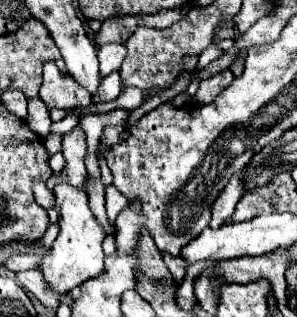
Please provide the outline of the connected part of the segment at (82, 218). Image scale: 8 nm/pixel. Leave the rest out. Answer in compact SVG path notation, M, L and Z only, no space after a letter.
M61 183L55 187L55 209L59 211L59 235L53 241L51 253L43 259L43 263L37 267L41 271L45 285L57 291L59 295L73 291L87 279L95 279L103 271L103 239L105 231L101 225L97 225L95 215L91 213L87 205L87 195L79 187L71 187L67 183Z

